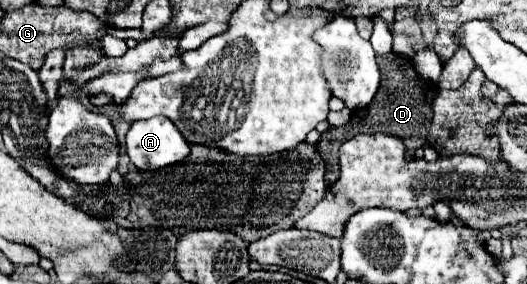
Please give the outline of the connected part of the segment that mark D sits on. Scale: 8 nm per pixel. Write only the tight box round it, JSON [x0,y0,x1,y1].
[317,53,439,185]

